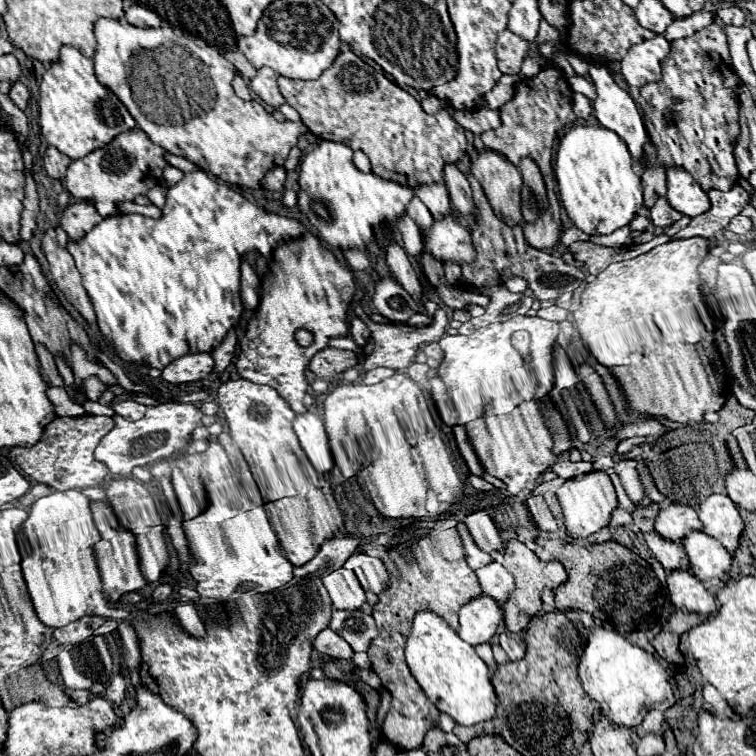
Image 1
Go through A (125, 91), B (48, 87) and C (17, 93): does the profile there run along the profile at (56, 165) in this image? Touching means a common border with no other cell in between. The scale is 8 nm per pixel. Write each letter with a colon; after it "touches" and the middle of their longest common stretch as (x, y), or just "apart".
A: apart
B: touches (60, 151)
C: apart

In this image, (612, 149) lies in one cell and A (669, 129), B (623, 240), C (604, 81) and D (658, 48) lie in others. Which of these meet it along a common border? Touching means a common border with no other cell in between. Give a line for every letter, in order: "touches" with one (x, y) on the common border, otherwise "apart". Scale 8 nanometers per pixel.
A: apart
B: touches (610, 233)
C: touches (620, 138)
D: apart

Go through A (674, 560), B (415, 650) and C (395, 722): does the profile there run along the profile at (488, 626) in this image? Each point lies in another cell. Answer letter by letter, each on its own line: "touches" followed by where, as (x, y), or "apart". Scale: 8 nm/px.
A: apart
B: touches (464, 640)
C: touches (460, 609)

